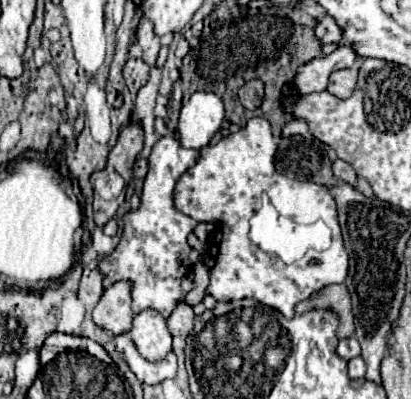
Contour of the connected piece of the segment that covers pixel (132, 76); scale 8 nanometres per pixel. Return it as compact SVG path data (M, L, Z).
M130 57L124 65L124 79L132 93L138 93L138 89L148 81L150 67L140 57Z

